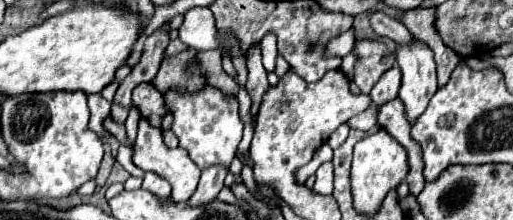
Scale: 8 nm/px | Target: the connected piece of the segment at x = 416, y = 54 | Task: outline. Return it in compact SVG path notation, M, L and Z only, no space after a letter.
M415 39L409 45L397 47L397 65L403 73L399 99L403 101L405 115L409 115L409 123L413 125L437 91L433 51Z

